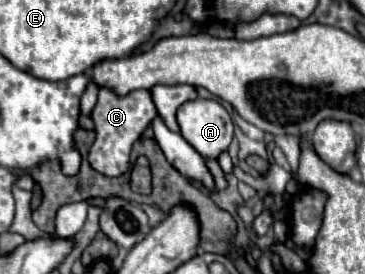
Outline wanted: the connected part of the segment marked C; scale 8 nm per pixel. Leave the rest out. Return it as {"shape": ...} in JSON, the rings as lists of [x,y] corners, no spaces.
{"shape":[[[100,89],[98,103],[92,111],[92,121],[94,122],[95,141],[90,148],[88,161],[98,173],[116,177],[128,171],[130,165],[130,149],[134,141],[144,133],[148,123],[156,117],[156,105],[152,101],[150,91],[138,89],[128,93],[126,97],[116,97],[110,89]]]}

